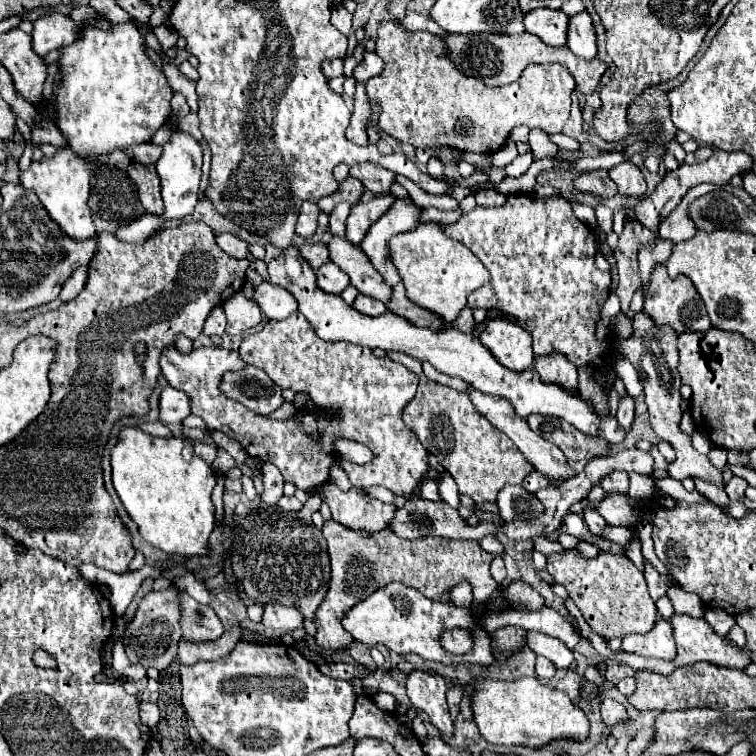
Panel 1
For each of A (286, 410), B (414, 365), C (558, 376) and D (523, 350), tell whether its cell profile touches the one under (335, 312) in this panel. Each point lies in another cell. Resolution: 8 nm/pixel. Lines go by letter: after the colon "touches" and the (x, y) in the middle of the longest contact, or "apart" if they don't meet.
A: apart
B: touches (406, 354)
C: touches (552, 383)
D: touches (499, 361)

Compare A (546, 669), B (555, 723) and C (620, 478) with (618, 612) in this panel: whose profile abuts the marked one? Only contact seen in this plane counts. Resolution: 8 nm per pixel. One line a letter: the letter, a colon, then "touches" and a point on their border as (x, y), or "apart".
A: apart
B: apart
C: apart

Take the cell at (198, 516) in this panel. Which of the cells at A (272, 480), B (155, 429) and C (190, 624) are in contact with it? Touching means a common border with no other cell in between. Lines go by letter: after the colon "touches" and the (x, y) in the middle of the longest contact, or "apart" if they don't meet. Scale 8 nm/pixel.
A: apart
B: touches (153, 435)
C: apart

